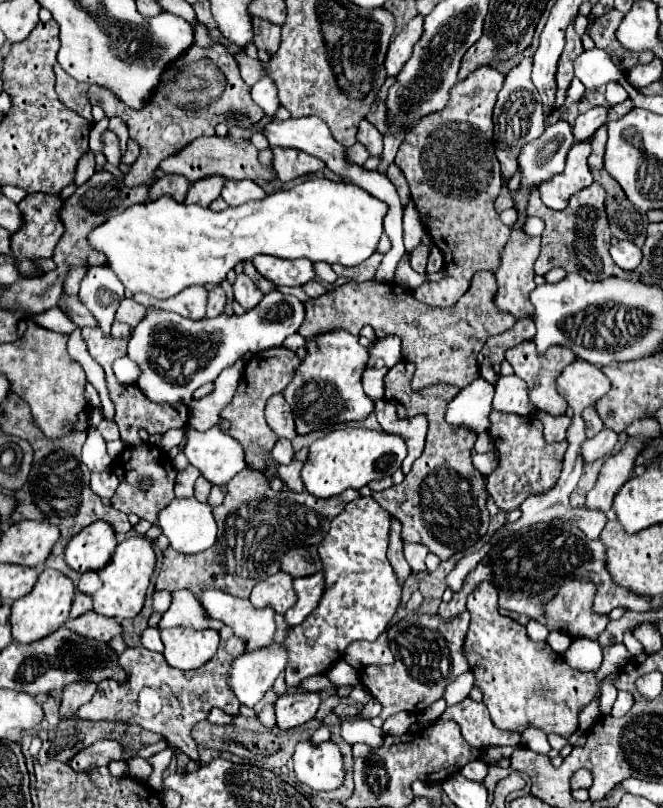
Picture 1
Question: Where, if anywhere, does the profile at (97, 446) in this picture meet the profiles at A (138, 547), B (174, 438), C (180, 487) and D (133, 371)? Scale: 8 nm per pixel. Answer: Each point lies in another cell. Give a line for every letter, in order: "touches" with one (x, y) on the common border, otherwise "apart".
A: apart
B: apart
C: apart
D: apart

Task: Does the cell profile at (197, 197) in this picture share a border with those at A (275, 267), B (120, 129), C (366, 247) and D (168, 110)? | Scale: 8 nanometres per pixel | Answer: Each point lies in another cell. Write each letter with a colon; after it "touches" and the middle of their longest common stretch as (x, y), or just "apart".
A: apart
B: apart
C: touches (195, 204)
D: apart

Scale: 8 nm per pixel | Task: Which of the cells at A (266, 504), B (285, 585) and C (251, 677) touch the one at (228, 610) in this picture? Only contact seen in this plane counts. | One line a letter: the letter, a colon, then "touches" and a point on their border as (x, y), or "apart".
A: touches (223, 591)
B: touches (261, 608)
C: touches (259, 648)

